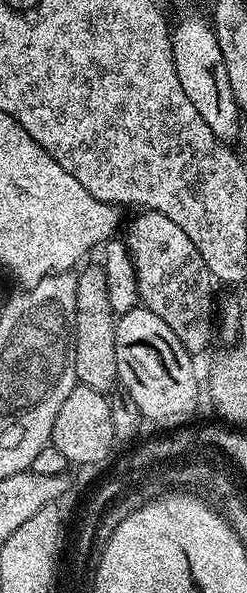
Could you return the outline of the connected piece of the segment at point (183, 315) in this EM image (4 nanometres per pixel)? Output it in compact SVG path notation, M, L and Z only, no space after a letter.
M141 209L140 214L128 226L128 235L122 238L132 257L136 273L136 287L143 309L154 312L182 340L189 354L199 356L214 338L214 296L212 300L212 273L206 268L206 260L194 248L190 236L162 212Z

